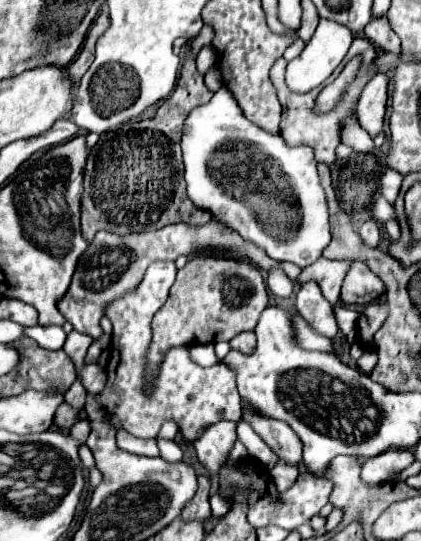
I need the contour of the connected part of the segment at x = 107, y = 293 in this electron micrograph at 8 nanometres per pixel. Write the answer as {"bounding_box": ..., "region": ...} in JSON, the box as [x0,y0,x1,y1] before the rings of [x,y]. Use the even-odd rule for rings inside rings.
{"bounding_box":[58,220,300,340],"region":[[[212,220],[200,228],[190,226],[190,224],[170,224],[160,230],[142,232],[142,234],[126,234],[126,236],[118,236],[118,234],[102,230],[102,232],[96,232],[94,240],[86,248],[86,252],[80,256],[72,282],[70,282],[66,294],[58,300],[58,310],[64,314],[64,318],[68,322],[74,324],[74,330],[90,334],[94,340],[98,340],[102,336],[100,318],[104,316],[104,306],[108,302],[116,300],[116,296],[122,296],[122,294],[134,290],[140,284],[146,268],[152,262],[156,262],[156,260],[174,262],[180,254],[186,258],[194,258],[208,248],[236,252],[240,260],[250,260],[256,266],[264,268],[266,272],[280,268],[282,272],[286,272],[286,276],[290,280],[296,280],[300,274],[300,268],[296,264],[272,260],[264,250],[260,250],[256,244],[240,238],[238,232],[234,232],[220,220]]]}

